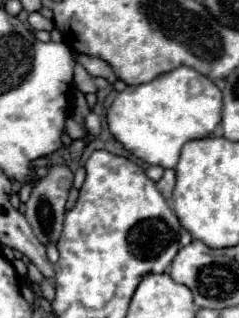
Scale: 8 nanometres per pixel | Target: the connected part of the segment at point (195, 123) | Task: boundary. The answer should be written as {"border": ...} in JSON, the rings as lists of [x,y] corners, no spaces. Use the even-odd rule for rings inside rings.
{"border":[[[177,67],[149,83],[121,91],[107,111],[107,125],[111,135],[141,161],[173,169],[179,161],[179,151],[187,141],[203,139],[219,125],[221,101],[221,91],[213,81],[191,67]],[[191,79],[201,81],[203,91],[199,95],[189,93]]]}

